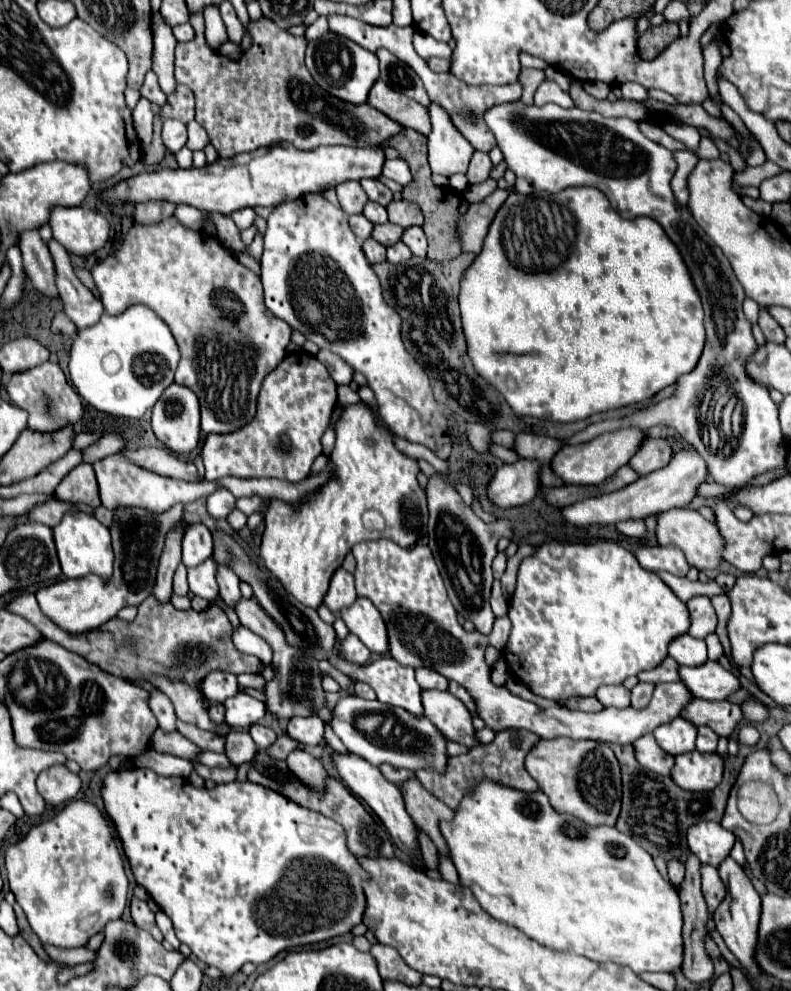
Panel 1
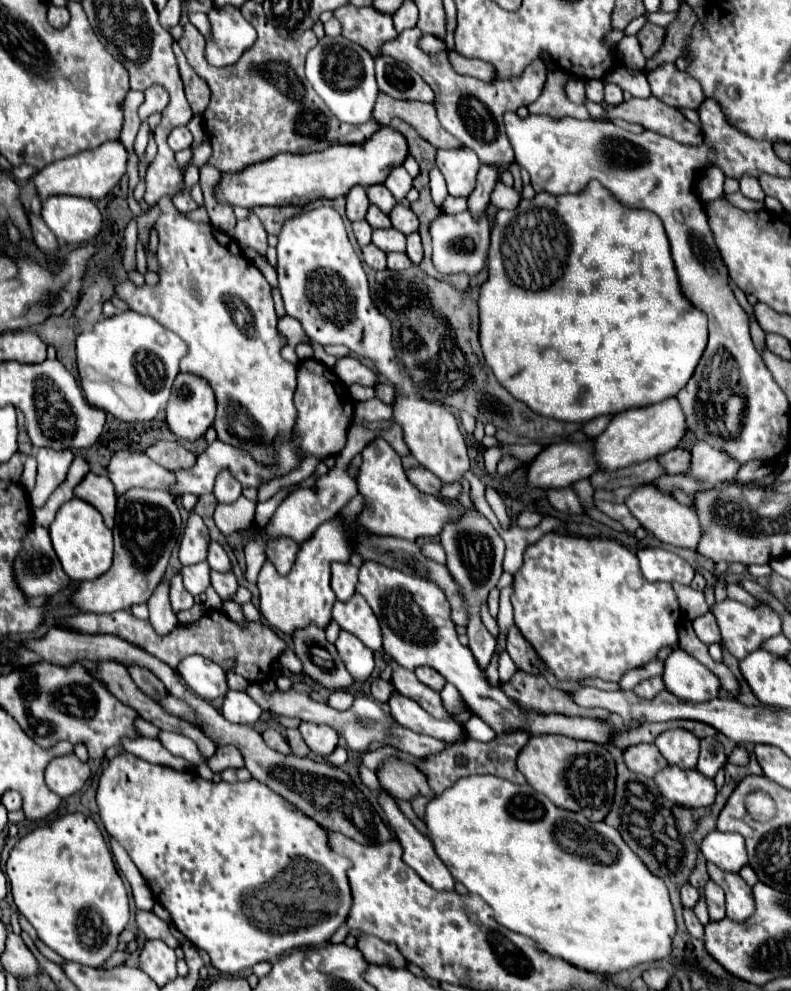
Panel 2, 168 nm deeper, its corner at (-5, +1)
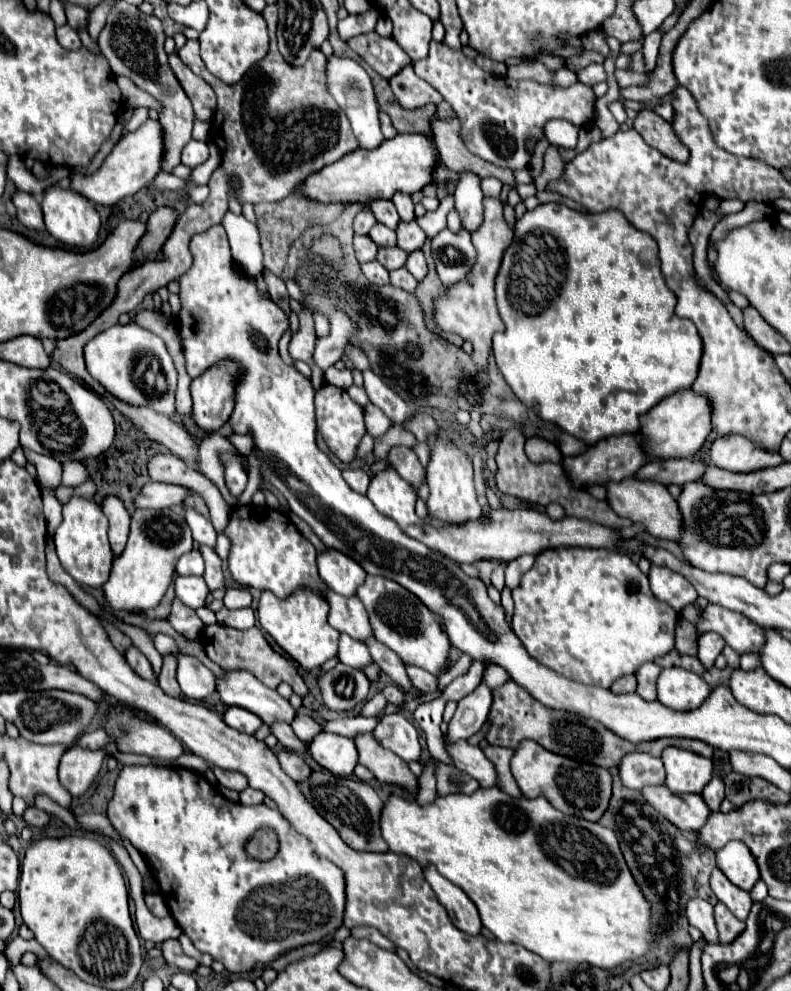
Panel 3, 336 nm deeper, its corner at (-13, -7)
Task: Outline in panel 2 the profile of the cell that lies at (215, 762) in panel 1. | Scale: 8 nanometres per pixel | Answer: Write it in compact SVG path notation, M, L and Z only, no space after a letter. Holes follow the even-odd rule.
M160 732L158 740L170 754L188 760L192 766L198 766L198 764L204 762L198 748L194 746L194 742L186 736L180 736L180 734L174 734L174 732Z

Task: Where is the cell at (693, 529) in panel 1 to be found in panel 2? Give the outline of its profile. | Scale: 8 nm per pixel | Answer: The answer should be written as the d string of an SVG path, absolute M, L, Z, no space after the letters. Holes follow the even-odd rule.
M646 484L646 486L638 486L624 502L630 512L638 518L638 522L642 524L642 528L646 528L650 534L654 534L660 542L672 544L672 546L682 546L682 548L690 548L696 550L696 544L702 536L700 532L700 524L698 524L698 516L688 508L682 506L678 500L674 500L672 496L666 496L666 492L658 492L658 488L654 488L654 484Z

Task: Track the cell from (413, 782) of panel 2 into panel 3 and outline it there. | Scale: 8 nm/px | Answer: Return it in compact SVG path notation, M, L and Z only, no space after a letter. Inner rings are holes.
M370 732L356 736L354 742L360 754L360 764L366 766L380 782L394 784L394 786L408 790L410 794L416 794L418 778L410 772L408 764L402 758L382 748Z

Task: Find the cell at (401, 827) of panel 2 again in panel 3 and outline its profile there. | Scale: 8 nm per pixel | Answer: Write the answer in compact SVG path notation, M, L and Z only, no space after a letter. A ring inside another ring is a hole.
M432 864L424 866L422 870L426 882L432 886L438 902L444 904L454 924L468 934L480 934L482 928L480 916L478 910L474 908L474 902L470 902L470 898L466 896L466 892L462 892L462 888L458 888L456 884L450 884L450 880L442 878Z

